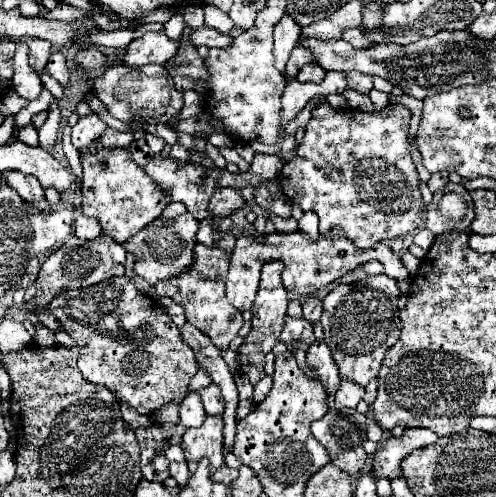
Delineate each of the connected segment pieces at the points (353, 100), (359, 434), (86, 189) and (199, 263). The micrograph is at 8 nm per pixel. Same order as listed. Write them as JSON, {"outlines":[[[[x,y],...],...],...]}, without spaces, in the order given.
{"outlines":[[[[346,88],[343,91],[343,96],[348,101],[351,108],[354,110],[362,110],[363,112],[370,112],[373,114],[384,112],[386,108],[382,110],[376,110],[371,103],[370,98],[367,95],[360,94],[355,90]]],[[[344,408],[344,410],[330,410],[324,414],[320,420],[312,424],[312,436],[328,450],[332,464],[350,476],[358,476],[366,464],[368,454],[364,452],[364,442],[366,442],[366,416],[360,414],[354,408]]],[[[98,142],[94,146],[96,154],[106,154],[106,162],[92,156],[82,158],[82,211],[84,215],[97,219],[104,234],[122,244],[156,220],[170,204],[170,198],[164,188],[132,160],[128,148],[106,148]]],[[[196,244],[192,270],[188,270],[188,274],[180,278],[164,280],[154,286],[158,298],[172,298],[176,304],[180,304],[186,310],[186,320],[194,324],[200,332],[204,332],[220,352],[228,350],[228,344],[238,336],[238,330],[242,328],[244,322],[242,312],[236,310],[224,294],[226,274],[228,274],[228,260],[224,260],[224,252],[220,252],[220,248],[216,246],[206,248],[202,244]]]]}

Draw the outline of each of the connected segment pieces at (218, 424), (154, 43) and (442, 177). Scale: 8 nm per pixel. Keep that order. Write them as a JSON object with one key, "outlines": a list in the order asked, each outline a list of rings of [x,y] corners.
{"outlines":[[[[206,416],[200,428],[188,428],[182,438],[182,450],[186,462],[200,462],[202,458],[210,460],[210,474],[222,466],[222,430],[224,422],[220,416]]],[[[146,32],[138,40],[130,42],[124,52],[120,52],[120,64],[124,66],[144,66],[144,64],[166,64],[178,50],[178,42],[170,40],[164,32]]],[[[440,172],[440,174],[432,174],[432,178],[428,180],[428,188],[432,192],[440,192],[444,186],[448,184],[448,172]]]]}

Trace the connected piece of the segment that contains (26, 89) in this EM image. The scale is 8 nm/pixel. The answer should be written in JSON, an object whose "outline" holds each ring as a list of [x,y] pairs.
{"outline":[[[24,40],[18,42],[16,56],[14,56],[14,68],[16,68],[14,78],[12,78],[14,90],[26,100],[36,100],[40,96],[42,82],[40,82],[40,76],[28,64],[28,46]]]}

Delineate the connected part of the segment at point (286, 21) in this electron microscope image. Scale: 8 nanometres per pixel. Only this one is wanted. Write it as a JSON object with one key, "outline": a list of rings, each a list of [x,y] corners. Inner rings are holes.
{"outline":[[[284,14],[280,24],[274,28],[274,66],[282,76],[286,76],[286,62],[292,48],[298,44],[300,32],[302,28],[288,14]]]}

